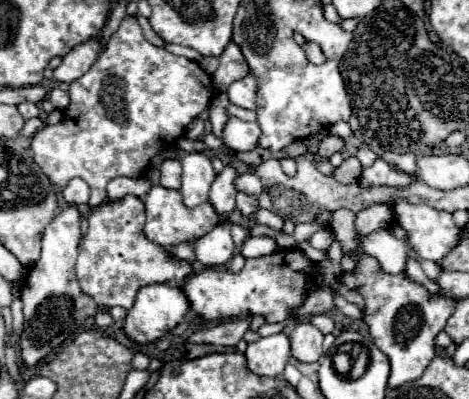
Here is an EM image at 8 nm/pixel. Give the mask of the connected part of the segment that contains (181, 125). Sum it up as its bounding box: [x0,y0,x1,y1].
[32,17,216,209]

